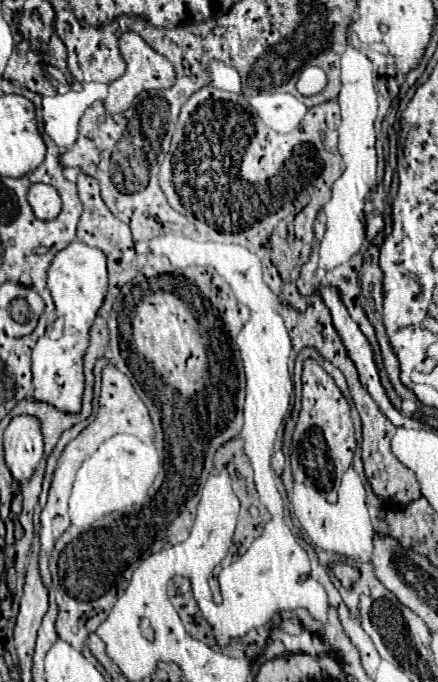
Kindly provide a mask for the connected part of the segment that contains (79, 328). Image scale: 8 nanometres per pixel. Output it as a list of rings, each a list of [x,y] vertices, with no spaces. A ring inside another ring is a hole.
[[[80,241],[70,243],[64,251],[58,251],[48,269],[48,289],[56,311],[62,313],[64,331],[58,339],[52,339],[48,333],[38,339],[32,349],[32,383],[34,383],[34,399],[52,403],[62,411],[80,411],[82,391],[84,391],[84,373],[82,373],[82,357],[88,345],[88,329],[100,309],[106,289],[106,255],[90,245]]]

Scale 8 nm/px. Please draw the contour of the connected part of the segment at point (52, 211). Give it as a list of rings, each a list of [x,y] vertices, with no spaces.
[[[34,183],[28,191],[28,203],[40,219],[54,219],[62,209],[62,199],[52,185]]]

